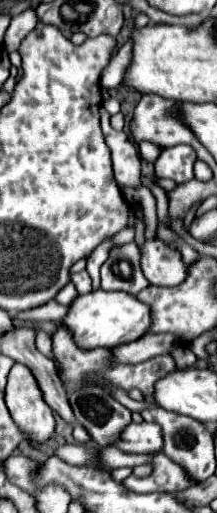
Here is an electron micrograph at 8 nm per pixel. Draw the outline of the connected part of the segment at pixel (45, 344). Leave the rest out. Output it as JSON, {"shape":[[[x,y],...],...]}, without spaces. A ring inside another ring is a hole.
{"shape":[[[38,331],[36,343],[38,343],[38,349],[42,349],[42,353],[44,353],[44,355],[48,355],[48,357],[56,363],[56,369],[60,371],[60,365],[58,365],[58,361],[56,361],[56,357],[54,357],[54,353],[52,353],[52,339],[50,339],[44,331]]]}

